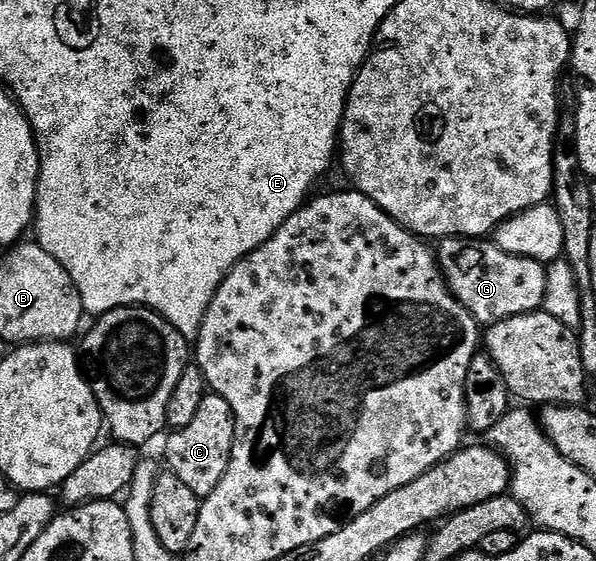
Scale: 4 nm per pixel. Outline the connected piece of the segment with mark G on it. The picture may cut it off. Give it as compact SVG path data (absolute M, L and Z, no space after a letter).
M442 238L439 239L434 253L450 292L471 312L481 327L487 328L502 320L510 320L510 316L522 316L526 312L534 312L543 307L548 274L548 266L545 263L502 252L502 248L498 248L495 241L484 238Z

